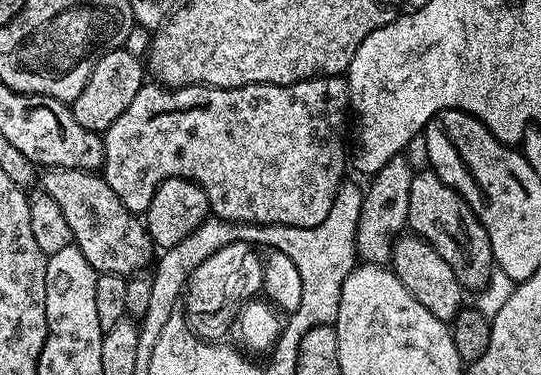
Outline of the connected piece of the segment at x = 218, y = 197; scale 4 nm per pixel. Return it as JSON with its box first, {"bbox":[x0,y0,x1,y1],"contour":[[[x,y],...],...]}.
{"bbox":[102,75,350,228],"contour":[[[343,75],[313,76],[310,80],[300,80],[296,84],[247,84],[241,88],[211,88],[209,84],[191,84],[185,88],[165,88],[155,82],[145,83],[138,90],[134,102],[122,110],[118,122],[102,133],[104,142],[104,162],[102,175],[104,181],[118,194],[126,210],[142,214],[154,198],[154,190],[166,178],[186,178],[194,181],[202,190],[206,190],[208,207],[213,217],[232,220],[235,224],[282,224],[285,228],[313,228],[330,214],[334,194],[345,183],[344,164],[346,168],[346,148],[344,152],[344,123],[350,120],[350,101],[348,99],[348,82]]]}

